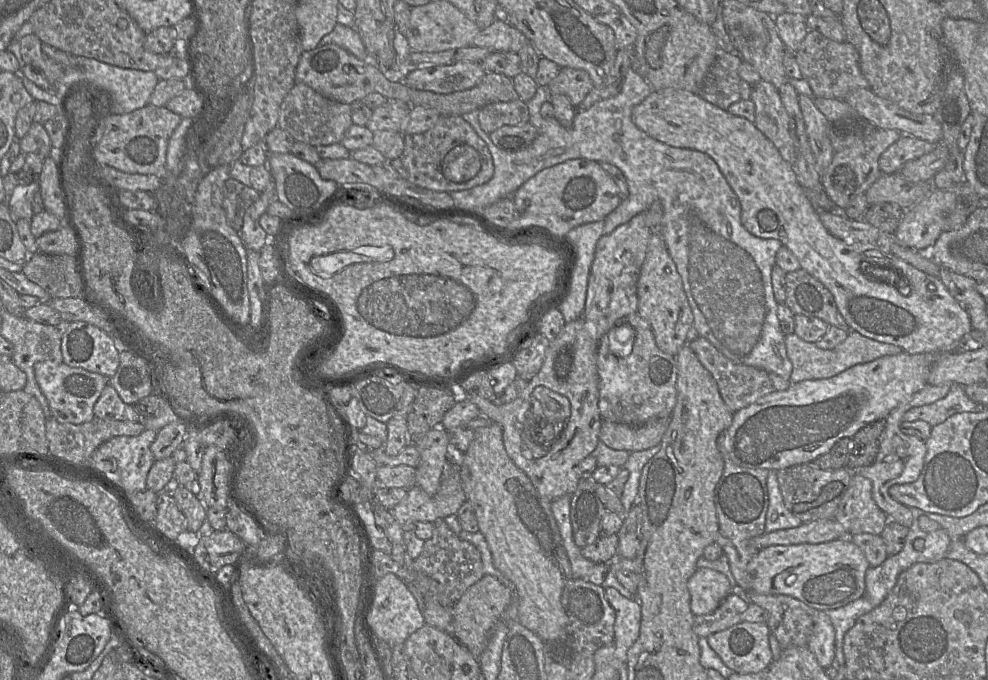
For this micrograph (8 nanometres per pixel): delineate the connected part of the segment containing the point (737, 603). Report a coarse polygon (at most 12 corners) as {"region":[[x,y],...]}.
{"region":[[731,592],[711,614],[694,615],[699,637],[742,621],[749,602]]}

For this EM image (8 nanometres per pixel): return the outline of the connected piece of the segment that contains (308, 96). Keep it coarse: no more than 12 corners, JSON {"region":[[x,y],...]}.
{"region":[[301,82],[283,100],[278,127],[313,147],[340,143],[349,104]]}

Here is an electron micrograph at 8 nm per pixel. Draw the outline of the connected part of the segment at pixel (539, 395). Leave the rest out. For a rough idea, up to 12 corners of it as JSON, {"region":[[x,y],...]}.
{"region":[[545,386],[532,392],[522,438],[533,458],[550,448],[539,443],[547,424],[566,421],[571,405]]}

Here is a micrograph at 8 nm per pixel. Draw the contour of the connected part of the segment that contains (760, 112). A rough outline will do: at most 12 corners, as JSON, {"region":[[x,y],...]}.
{"region":[[752,85],[754,125],[790,165],[791,123],[778,90]]}

